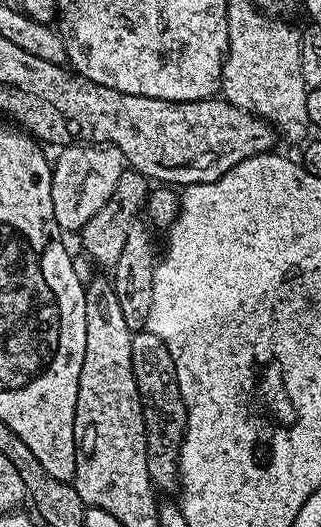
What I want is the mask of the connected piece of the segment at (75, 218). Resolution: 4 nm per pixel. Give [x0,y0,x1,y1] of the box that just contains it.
[52,145,124,232]

